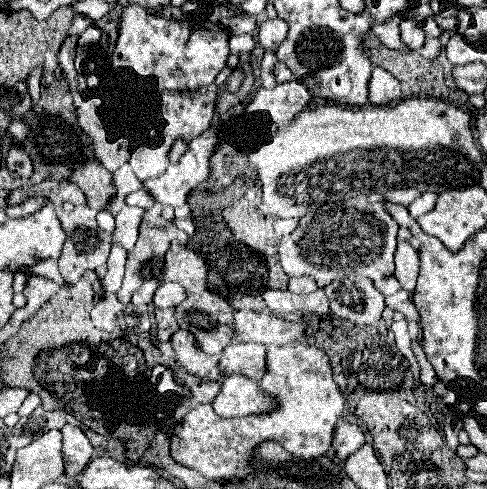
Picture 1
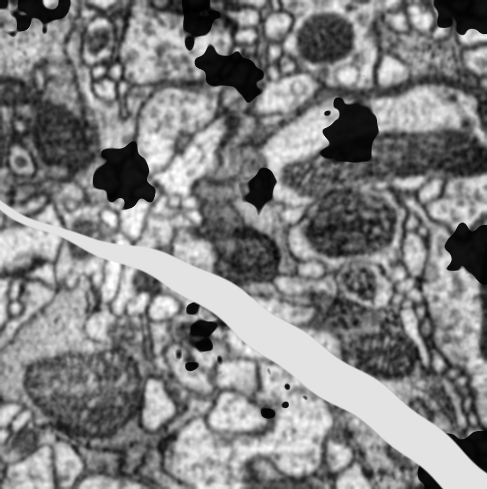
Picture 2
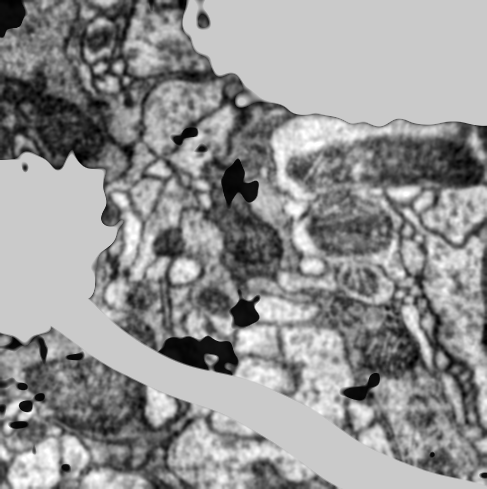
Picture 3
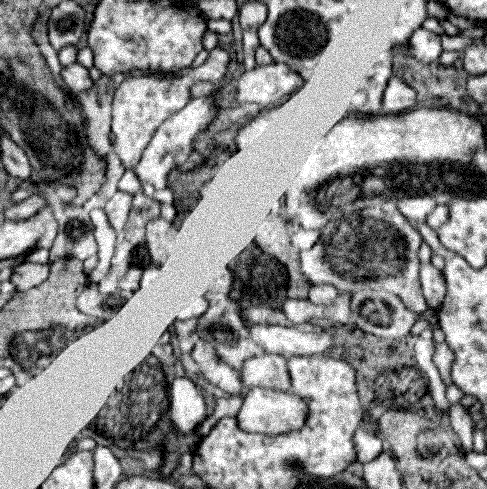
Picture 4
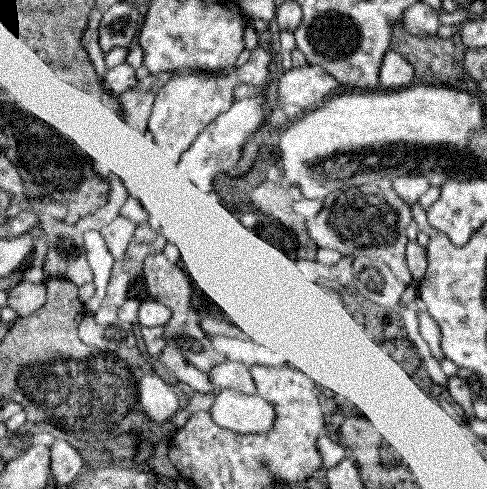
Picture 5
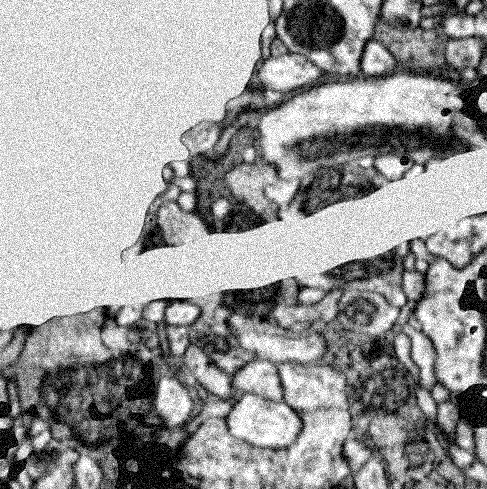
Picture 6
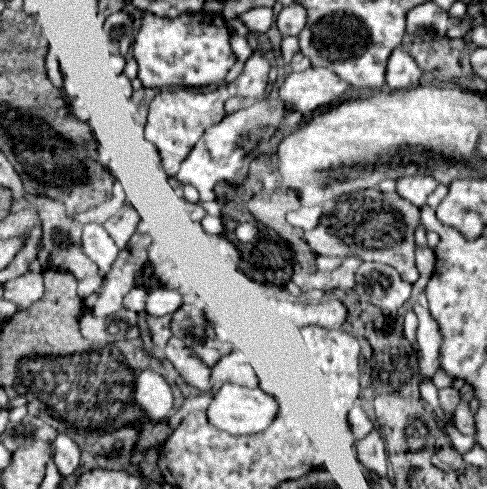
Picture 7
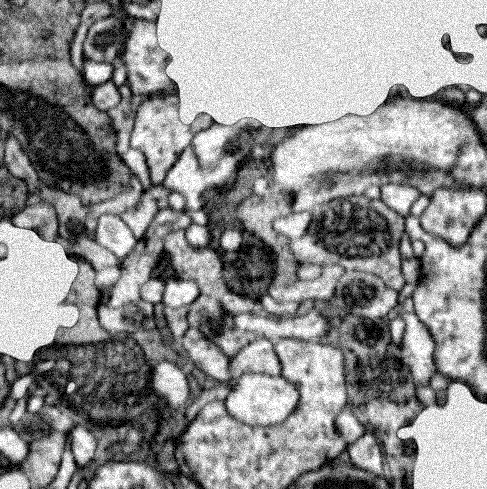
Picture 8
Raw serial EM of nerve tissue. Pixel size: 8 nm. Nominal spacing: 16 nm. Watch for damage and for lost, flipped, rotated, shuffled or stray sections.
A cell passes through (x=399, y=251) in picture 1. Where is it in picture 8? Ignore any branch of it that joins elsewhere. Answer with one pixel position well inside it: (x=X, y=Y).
(x=411, y=267)

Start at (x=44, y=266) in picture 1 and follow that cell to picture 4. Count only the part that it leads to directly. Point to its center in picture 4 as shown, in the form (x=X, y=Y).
(x=40, y=256)

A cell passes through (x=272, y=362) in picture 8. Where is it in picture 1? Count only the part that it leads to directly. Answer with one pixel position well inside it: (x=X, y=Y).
(x=250, y=360)

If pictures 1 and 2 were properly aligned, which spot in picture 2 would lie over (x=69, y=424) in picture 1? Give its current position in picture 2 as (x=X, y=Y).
(x=60, y=440)

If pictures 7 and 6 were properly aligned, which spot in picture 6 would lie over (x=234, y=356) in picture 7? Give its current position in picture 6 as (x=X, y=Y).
(x=260, y=365)

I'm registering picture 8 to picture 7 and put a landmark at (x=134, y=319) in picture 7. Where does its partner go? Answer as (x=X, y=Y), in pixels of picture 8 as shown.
(x=150, y=310)

